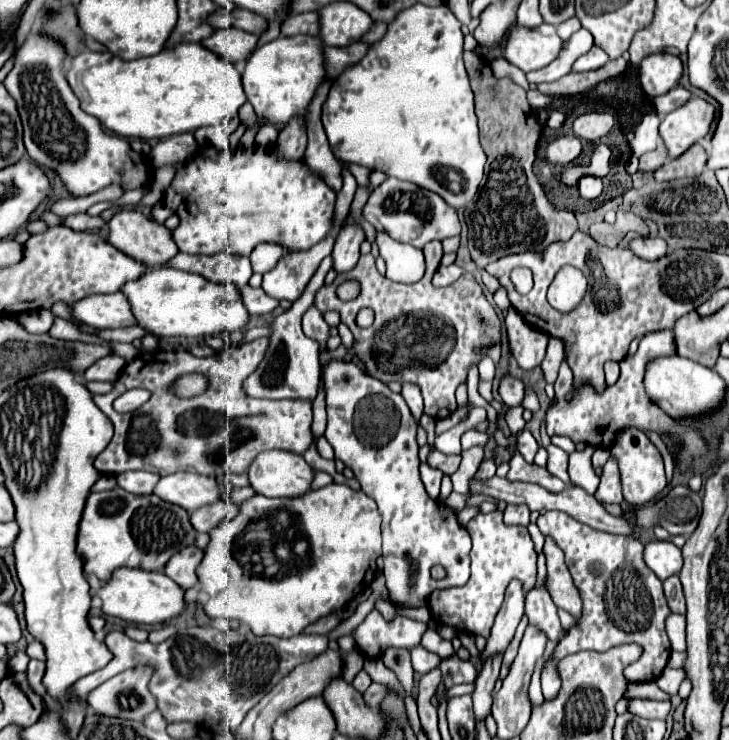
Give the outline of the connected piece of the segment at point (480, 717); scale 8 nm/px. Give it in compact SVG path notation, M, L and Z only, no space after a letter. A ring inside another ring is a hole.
M493 657L483 663L483 669L475 681L473 691L473 711L475 711L475 723L485 721L491 715L491 703L493 703L493 689L495 681L499 677L501 657Z

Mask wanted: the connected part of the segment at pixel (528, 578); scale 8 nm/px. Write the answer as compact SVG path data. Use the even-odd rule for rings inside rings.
M501 511L493 513L479 513L475 515L467 527L471 535L472 548L471 574L469 581L463 587L455 589L443 589L435 591L429 597L429 607L433 613L433 619L441 625L449 625L459 631L469 631L473 635L489 635L491 623L495 615L499 613L499 607L503 605L507 585L511 579L519 579L527 591L535 587L537 581L537 554L534 550L534 543L523 525L503 525L501 523ZM515 553L515 555L511 555Z

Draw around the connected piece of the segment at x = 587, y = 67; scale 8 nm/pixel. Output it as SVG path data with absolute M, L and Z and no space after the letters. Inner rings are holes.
M593 47L589 53L581 55L581 57L579 57L579 59L573 63L571 71L573 71L573 73L593 71L593 69L599 69L599 67L603 67L607 61L609 61L609 57L607 57L607 55L603 55L603 51L601 51L599 47Z

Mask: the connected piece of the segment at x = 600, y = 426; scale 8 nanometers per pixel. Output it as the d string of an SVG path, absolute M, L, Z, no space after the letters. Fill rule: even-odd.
M653 331L651 335L645 335L639 343L637 353L633 357L625 357L621 361L619 381L611 387L605 387L605 391L595 391L589 383L575 389L572 371L564 359L559 369L559 377L554 383L555 397L559 399L559 403L553 405L545 417L547 433L571 437L573 443L585 443L591 447L609 449L609 447L613 447L617 435L627 427L635 427L643 433L655 431L659 435L667 435L673 439L673 451L677 457L679 471L685 473L687 469L691 469L695 459L699 459L707 453L707 441L699 429L675 423L675 419L671 419L657 403L653 403L649 399L649 395L643 387L643 375L647 371L647 363L651 363L651 359L671 357L675 353L677 351L675 351L673 331ZM567 393L573 393L571 401L567 401Z

